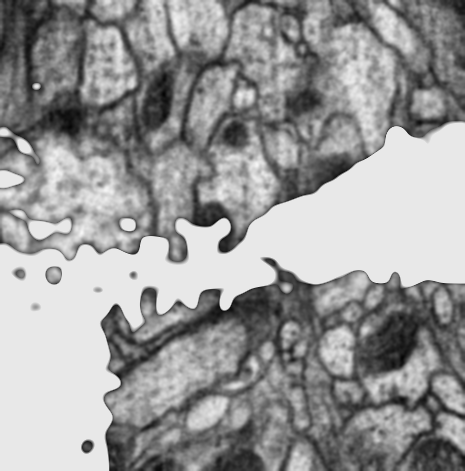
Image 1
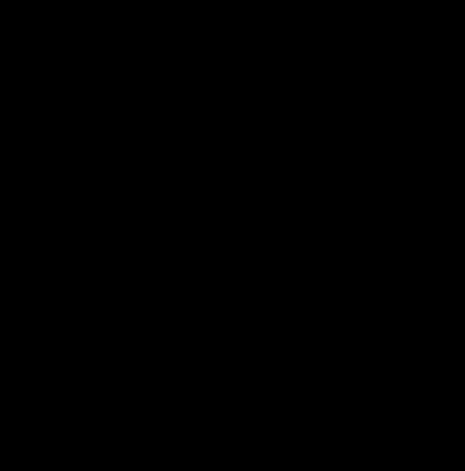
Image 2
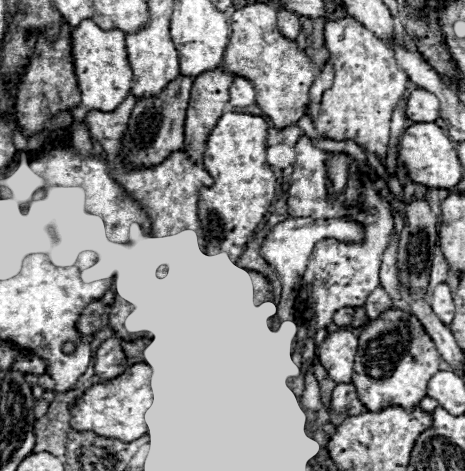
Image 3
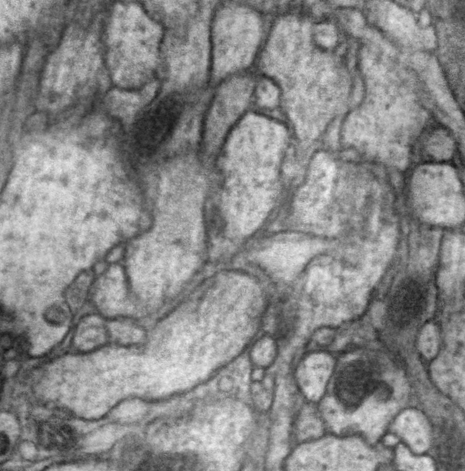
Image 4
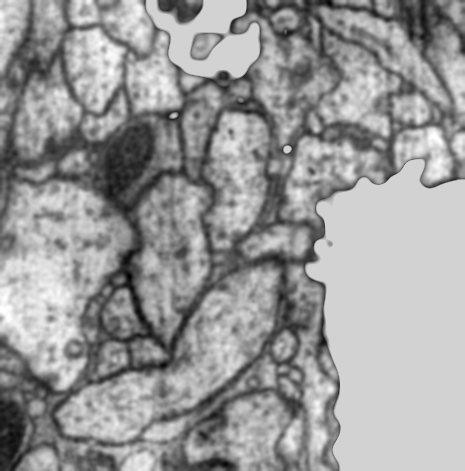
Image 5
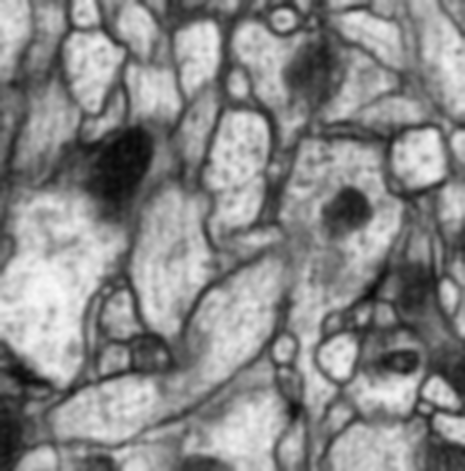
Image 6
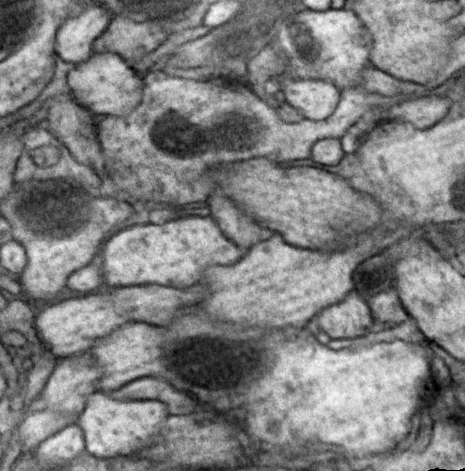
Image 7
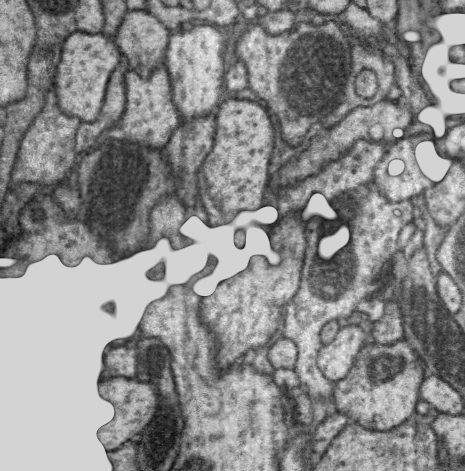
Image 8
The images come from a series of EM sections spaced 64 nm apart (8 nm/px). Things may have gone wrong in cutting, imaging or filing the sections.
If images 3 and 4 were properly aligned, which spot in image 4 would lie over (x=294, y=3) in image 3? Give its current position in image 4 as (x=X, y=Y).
(x=337, y=19)

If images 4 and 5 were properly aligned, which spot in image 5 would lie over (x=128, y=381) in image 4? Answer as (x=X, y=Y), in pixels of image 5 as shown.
(x=157, y=398)

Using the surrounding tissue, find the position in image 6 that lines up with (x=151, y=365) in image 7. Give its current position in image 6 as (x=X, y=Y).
(x=134, y=118)

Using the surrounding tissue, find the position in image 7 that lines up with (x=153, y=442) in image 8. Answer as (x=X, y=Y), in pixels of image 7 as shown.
(x=454, y=247)

